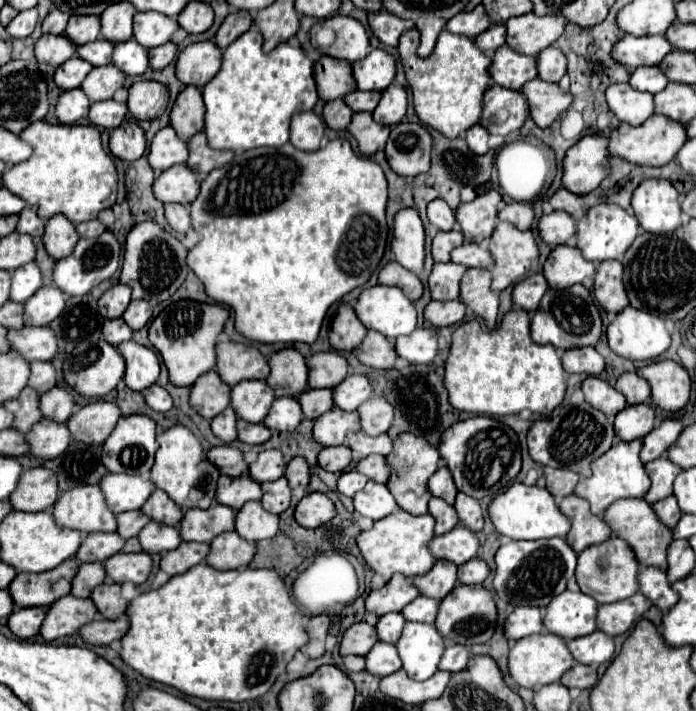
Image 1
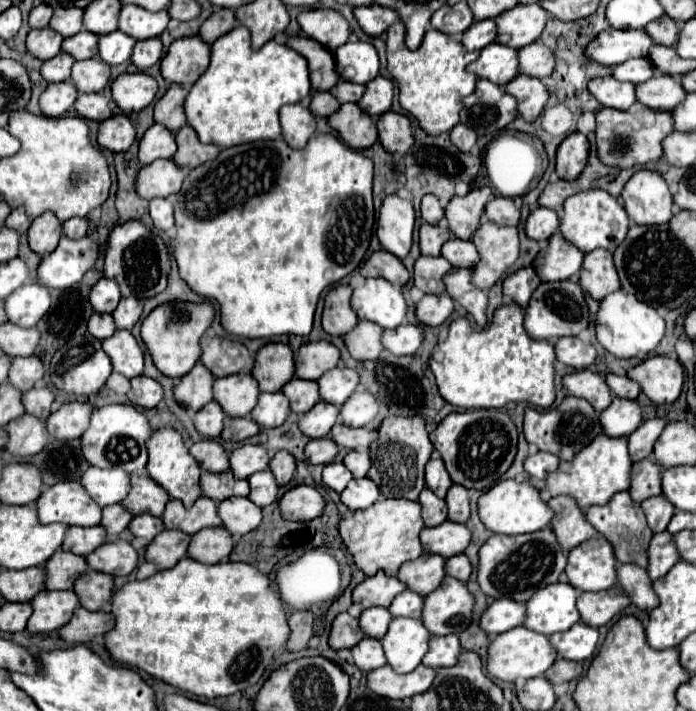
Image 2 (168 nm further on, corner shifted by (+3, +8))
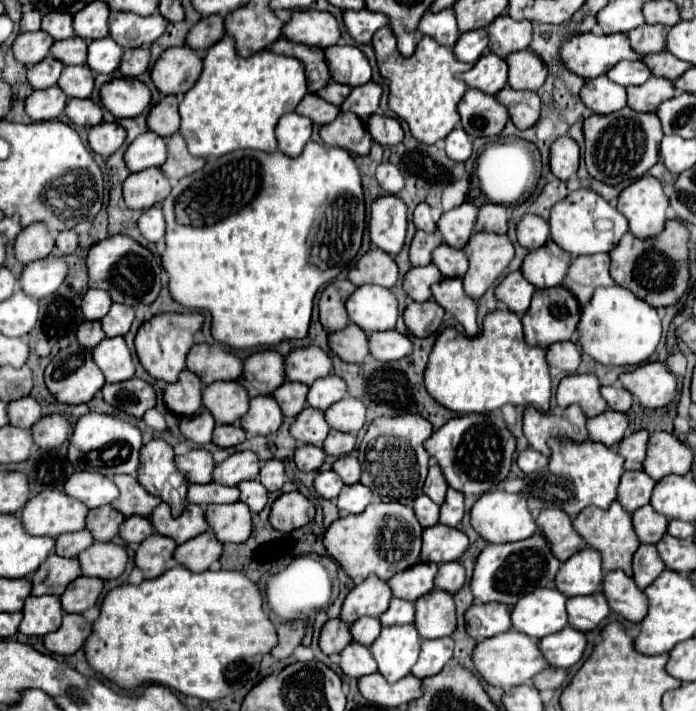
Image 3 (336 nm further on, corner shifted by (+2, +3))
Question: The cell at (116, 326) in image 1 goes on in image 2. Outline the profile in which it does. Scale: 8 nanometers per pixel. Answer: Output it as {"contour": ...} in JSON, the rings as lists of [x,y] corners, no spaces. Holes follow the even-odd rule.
{"contour":[[[93,313],[87,323],[87,329],[97,339],[107,339],[117,331],[113,315],[109,315],[109,313]]]}

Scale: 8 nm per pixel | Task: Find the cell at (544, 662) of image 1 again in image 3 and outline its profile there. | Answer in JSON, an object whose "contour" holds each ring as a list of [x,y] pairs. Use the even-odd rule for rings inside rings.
{"contour":[[[504,632],[504,634],[498,634],[498,636],[478,642],[472,650],[472,662],[478,670],[478,674],[490,686],[498,686],[502,690],[520,686],[546,668],[546,660],[542,660],[542,652],[538,652],[536,640],[532,640],[520,632]]]}

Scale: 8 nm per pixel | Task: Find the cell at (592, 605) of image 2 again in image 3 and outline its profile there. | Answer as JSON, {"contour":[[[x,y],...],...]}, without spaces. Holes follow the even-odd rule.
{"contour":[[[602,592],[568,598],[566,610],[568,610],[568,624],[580,632],[596,628],[610,614],[610,606],[606,604]]]}

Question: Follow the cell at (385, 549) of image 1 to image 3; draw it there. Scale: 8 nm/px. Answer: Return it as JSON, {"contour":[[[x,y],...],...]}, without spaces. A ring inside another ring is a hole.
{"contour":[[[368,504],[362,514],[350,514],[330,524],[324,534],[326,552],[342,566],[352,580],[364,580],[368,574],[376,574],[382,580],[392,578],[396,572],[418,564],[420,556],[420,534],[414,510],[402,504]]]}

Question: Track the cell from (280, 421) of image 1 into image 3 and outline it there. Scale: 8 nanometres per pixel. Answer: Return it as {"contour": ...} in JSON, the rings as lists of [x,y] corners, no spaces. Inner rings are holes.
{"contour":[[[256,396],[250,400],[248,412],[240,418],[240,426],[246,434],[272,434],[282,424],[282,412],[272,396]]]}

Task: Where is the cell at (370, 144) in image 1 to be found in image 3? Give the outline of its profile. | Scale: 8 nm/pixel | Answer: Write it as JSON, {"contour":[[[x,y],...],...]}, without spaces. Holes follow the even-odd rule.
{"contour":[[[340,112],[334,122],[320,128],[320,138],[328,146],[340,146],[356,156],[366,156],[372,144],[372,136],[354,112]]]}

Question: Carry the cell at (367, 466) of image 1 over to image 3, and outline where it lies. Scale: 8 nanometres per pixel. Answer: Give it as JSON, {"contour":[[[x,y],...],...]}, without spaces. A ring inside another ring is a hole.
{"contour":[[[342,456],[334,462],[332,470],[342,478],[344,484],[356,484],[360,480],[360,464],[354,456]]]}

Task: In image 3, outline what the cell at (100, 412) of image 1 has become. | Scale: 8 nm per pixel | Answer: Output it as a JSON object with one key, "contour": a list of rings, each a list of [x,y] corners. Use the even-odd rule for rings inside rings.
{"contour":[[[52,414],[52,416],[44,416],[40,418],[32,428],[32,440],[36,446],[40,448],[56,448],[60,446],[64,440],[68,440],[72,426],[68,424],[68,420],[60,414]]]}

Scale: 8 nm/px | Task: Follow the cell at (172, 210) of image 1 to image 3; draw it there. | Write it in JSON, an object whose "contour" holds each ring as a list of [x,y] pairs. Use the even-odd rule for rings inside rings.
{"contour":[[[158,206],[144,210],[144,214],[142,214],[140,220],[138,220],[138,230],[140,230],[140,234],[142,234],[148,242],[154,242],[154,244],[164,238],[164,228],[166,228],[166,224],[164,224],[164,220],[162,220],[162,210],[160,210]]]}

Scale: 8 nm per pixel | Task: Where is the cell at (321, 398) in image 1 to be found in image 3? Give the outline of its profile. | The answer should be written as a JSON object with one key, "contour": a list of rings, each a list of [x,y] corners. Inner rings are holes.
{"contour":[[[284,382],[280,388],[274,392],[274,400],[278,400],[282,414],[286,418],[294,418],[306,404],[306,392],[308,386],[300,382]]]}

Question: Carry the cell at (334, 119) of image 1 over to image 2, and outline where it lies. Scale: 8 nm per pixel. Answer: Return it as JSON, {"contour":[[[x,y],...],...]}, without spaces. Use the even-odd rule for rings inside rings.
{"contour":[[[325,91],[325,93],[313,93],[313,97],[311,97],[311,111],[313,111],[313,115],[329,117],[339,107],[341,107],[341,103],[329,91]]]}

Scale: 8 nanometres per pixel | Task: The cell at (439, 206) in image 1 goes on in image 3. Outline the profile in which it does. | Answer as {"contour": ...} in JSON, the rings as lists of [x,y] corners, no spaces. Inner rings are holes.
{"contour":[[[422,202],[422,204],[418,204],[416,206],[416,210],[414,210],[414,226],[418,228],[418,230],[424,230],[424,232],[436,232],[436,218],[434,218],[434,214],[432,214],[432,208],[426,204],[426,202]]]}

